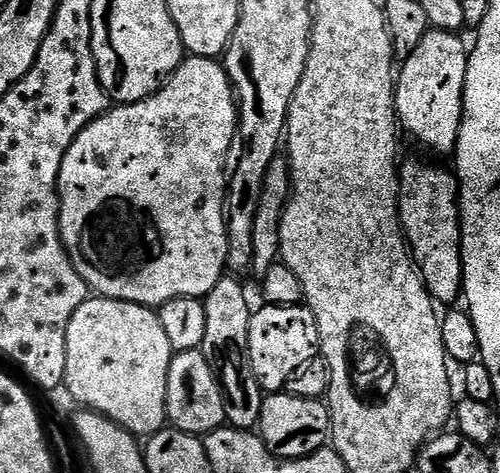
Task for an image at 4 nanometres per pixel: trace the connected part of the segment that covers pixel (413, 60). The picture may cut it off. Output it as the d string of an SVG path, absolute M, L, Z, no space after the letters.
M431 28L422 36L418 48L403 59L396 82L396 117L399 125L428 150L451 155L456 148L464 115L464 85L469 47L459 33Z

